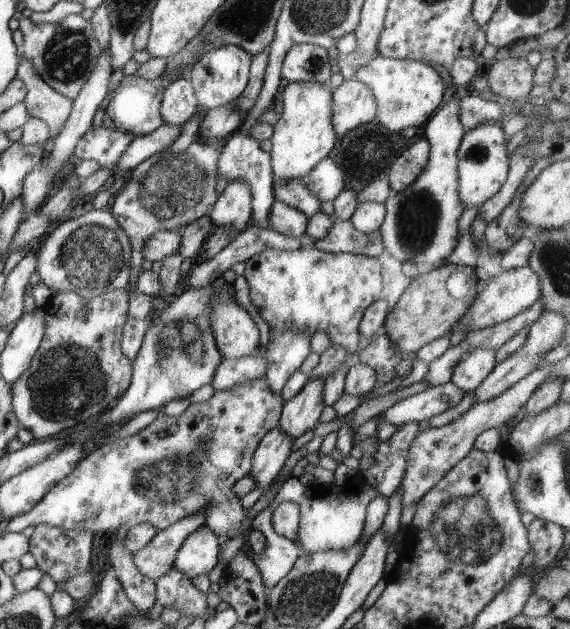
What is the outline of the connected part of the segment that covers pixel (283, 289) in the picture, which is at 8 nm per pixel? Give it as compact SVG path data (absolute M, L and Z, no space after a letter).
M298 247L294 250L278 250L275 248L263 249L259 253L252 255L249 259L244 261L243 277L248 284L250 301L253 307L257 309L263 321L269 327L269 336L277 335L279 332L285 330L297 330L308 335L311 338L315 332L323 332L327 334L330 339L330 344L340 345L348 354L355 354L357 343L359 343L359 334L357 331L358 323L360 322L363 311L366 307L377 300L380 294L380 269L381 264L376 256L364 256L361 254L350 254L349 252L322 252L315 248Z

